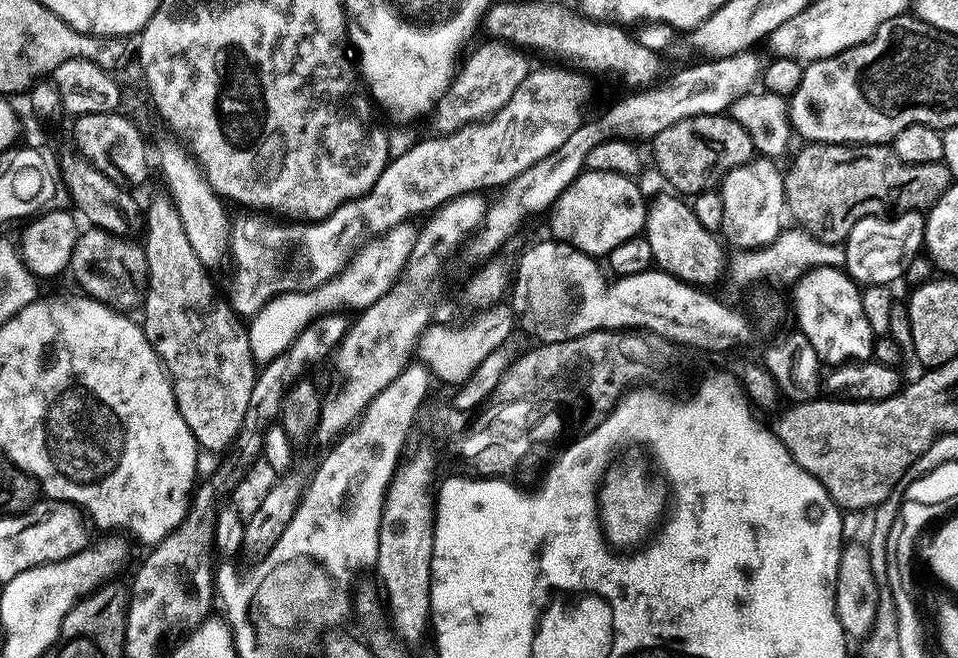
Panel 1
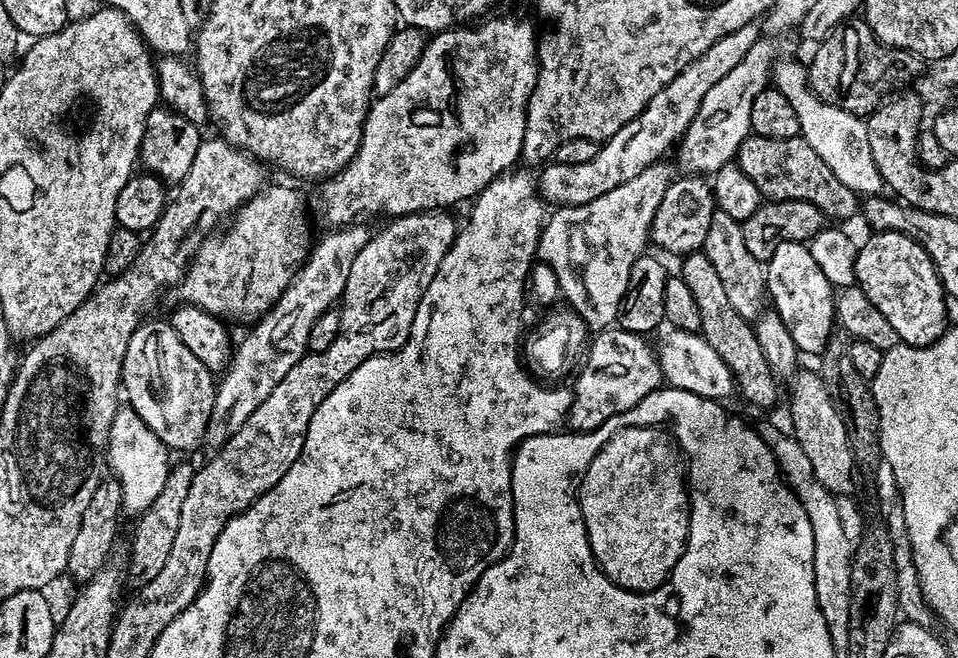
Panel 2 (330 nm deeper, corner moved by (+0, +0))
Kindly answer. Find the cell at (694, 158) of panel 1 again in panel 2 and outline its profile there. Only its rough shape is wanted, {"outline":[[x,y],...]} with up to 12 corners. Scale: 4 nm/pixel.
{"outline":[[751,134],[734,163],[765,201],[808,200],[836,222],[857,193],[801,135]]}

